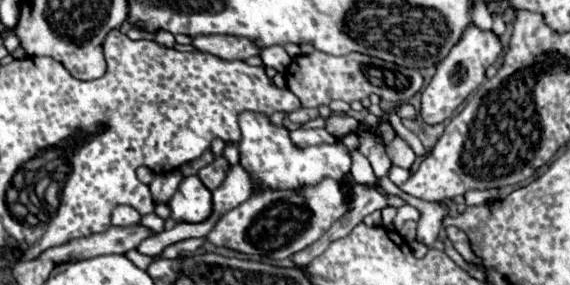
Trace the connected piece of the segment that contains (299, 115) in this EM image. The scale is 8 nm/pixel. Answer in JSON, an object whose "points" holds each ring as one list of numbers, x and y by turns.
{"points":[[300,107,300,109,296,109,296,111,292,111,288,115,288,119,298,123,298,125,302,125,302,123,306,123,310,119,316,119,316,117,318,117,318,109,308,109,308,107]]}

